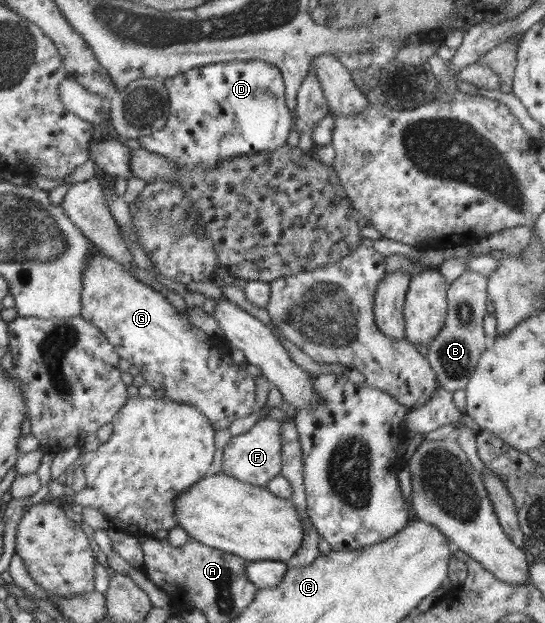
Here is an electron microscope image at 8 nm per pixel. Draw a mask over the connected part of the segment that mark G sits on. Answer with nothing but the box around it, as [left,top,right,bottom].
[81,247,255,430]

